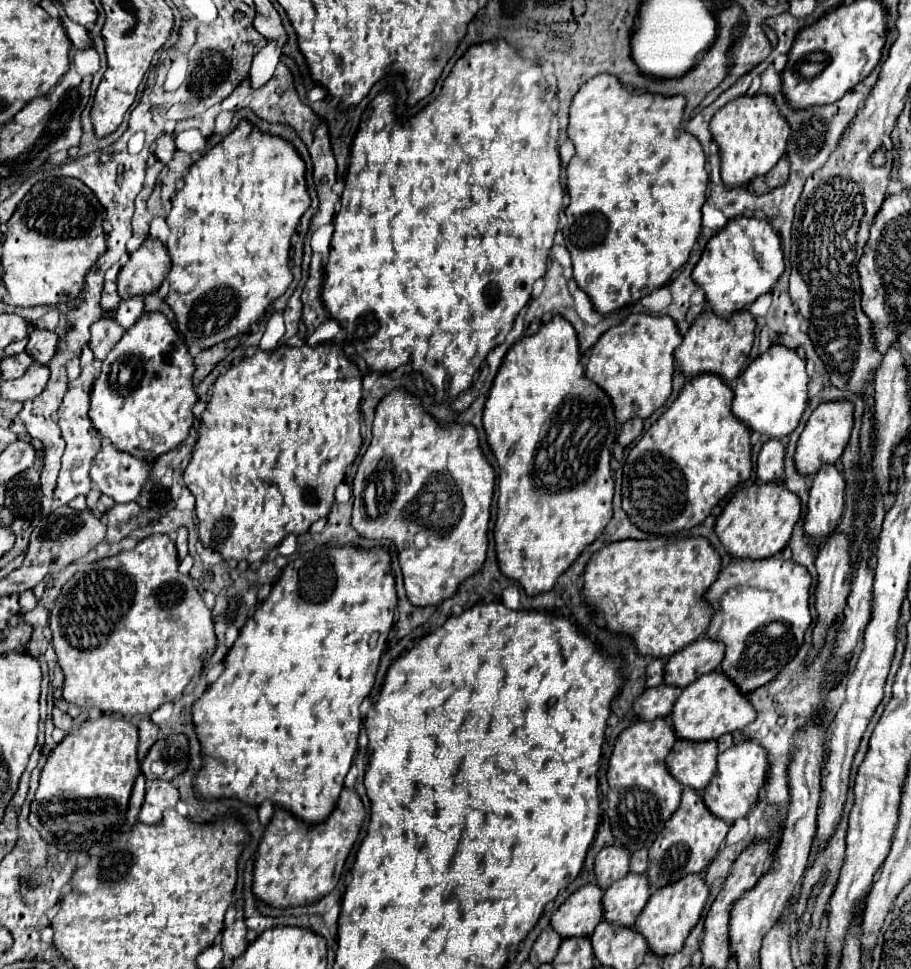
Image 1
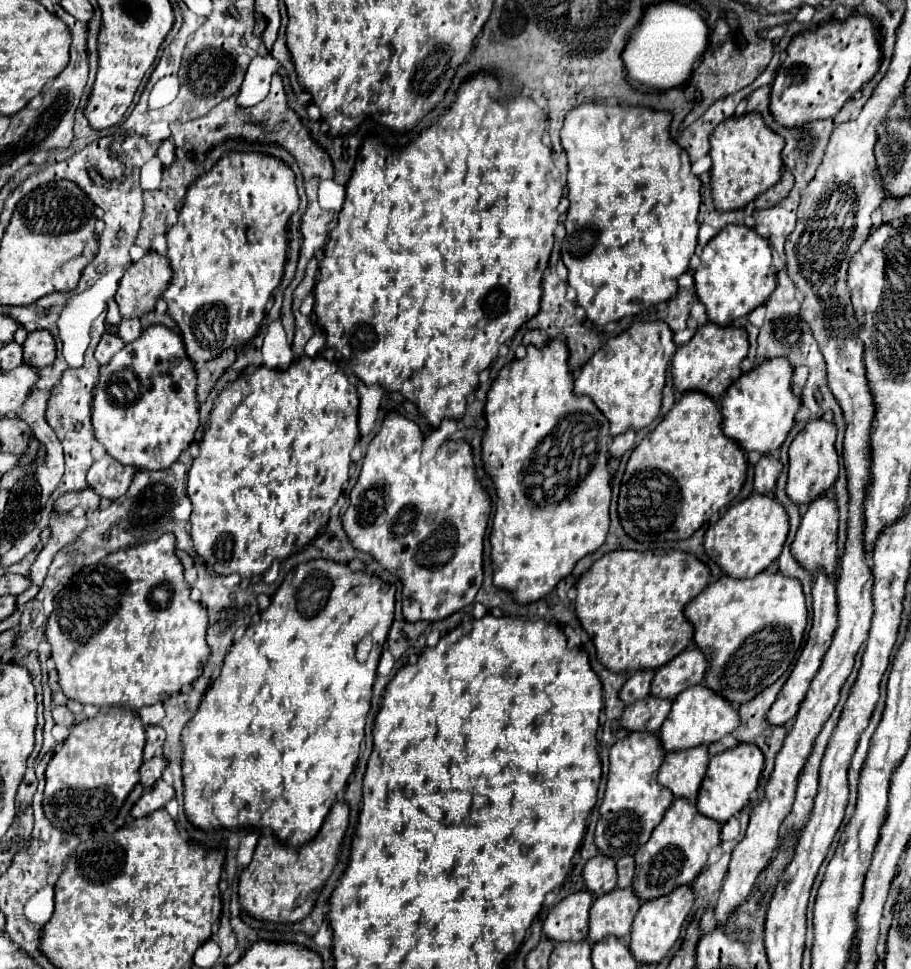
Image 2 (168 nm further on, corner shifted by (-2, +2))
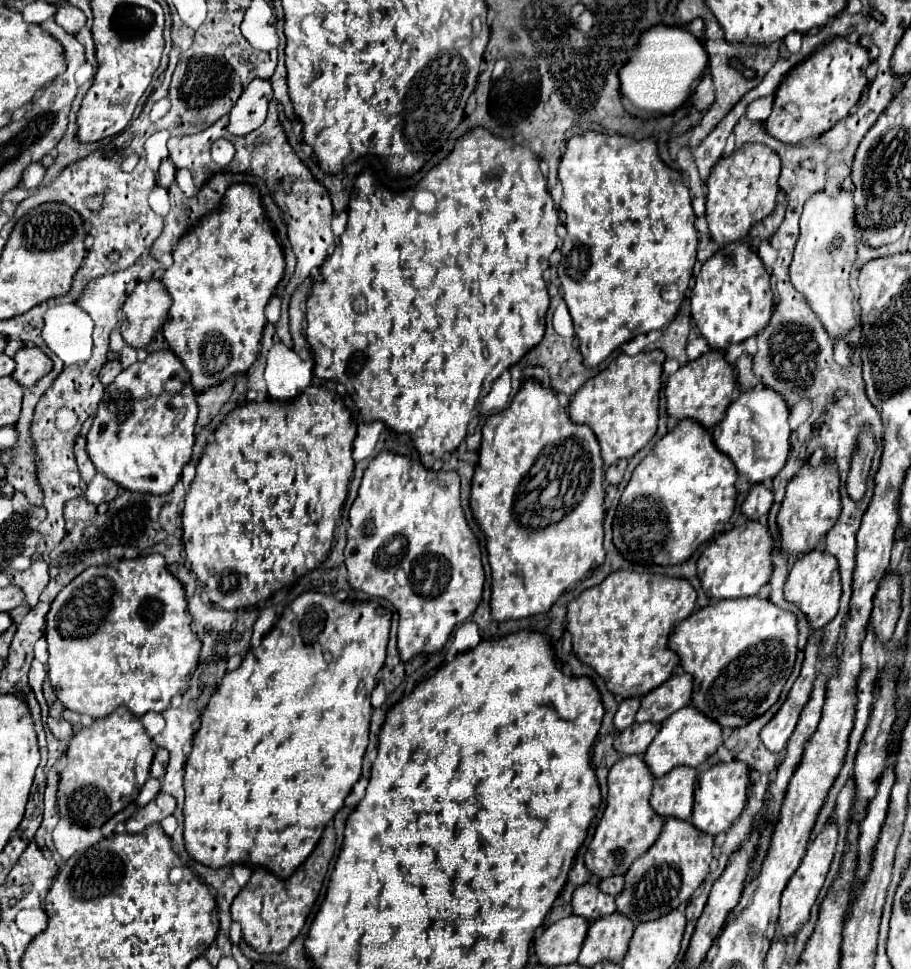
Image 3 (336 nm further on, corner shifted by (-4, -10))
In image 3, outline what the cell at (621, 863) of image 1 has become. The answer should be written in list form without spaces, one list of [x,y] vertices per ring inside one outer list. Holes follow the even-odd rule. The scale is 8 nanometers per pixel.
[[[590,880],[574,890],[572,894],[572,912],[584,916],[588,922],[616,912],[614,896],[604,894],[598,886],[598,880]]]

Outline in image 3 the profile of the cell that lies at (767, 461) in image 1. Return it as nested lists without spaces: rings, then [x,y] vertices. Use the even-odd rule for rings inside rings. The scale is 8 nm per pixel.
[[[754,484],[748,498],[742,504],[742,512],[750,518],[750,520],[762,520],[768,516],[770,506],[774,502],[774,494],[770,488],[766,488],[764,484]]]

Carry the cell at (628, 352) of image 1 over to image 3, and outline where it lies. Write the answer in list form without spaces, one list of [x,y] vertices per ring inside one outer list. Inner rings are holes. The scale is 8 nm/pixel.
[[[660,350],[640,352],[636,356],[620,354],[572,396],[570,418],[578,424],[588,424],[596,432],[606,466],[616,464],[620,458],[632,458],[656,434],[664,360],[666,356]]]

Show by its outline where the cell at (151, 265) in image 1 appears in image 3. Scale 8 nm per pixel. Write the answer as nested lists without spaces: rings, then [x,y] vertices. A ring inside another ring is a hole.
[[[150,278],[138,282],[122,306],[122,336],[132,348],[146,348],[154,334],[164,326],[170,308],[170,294],[162,280]]]

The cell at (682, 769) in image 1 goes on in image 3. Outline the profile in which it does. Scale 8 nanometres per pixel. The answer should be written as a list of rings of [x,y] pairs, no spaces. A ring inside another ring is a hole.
[[[678,766],[662,778],[654,780],[650,804],[660,816],[676,816],[690,820],[694,806],[694,786],[698,770],[690,766]]]

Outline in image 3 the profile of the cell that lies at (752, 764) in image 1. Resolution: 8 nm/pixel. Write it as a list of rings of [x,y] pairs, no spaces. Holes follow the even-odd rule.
[[[732,760],[728,764],[716,764],[710,770],[700,772],[698,788],[694,792],[692,824],[700,828],[700,832],[708,832],[710,836],[718,836],[720,832],[726,832],[746,806],[748,786],[750,786],[750,768],[740,760]]]

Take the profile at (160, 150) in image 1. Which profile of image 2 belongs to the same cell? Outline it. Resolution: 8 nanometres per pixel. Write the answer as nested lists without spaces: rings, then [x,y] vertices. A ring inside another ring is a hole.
[[[164,140],[164,142],[160,144],[156,156],[160,158],[162,166],[170,166],[170,164],[174,162],[174,158],[176,158],[176,156],[174,156],[174,144],[172,144],[170,140]]]

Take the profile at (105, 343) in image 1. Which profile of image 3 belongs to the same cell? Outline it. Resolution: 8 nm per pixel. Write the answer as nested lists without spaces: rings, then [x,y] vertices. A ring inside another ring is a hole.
[[[118,360],[106,362],[106,364],[102,366],[102,370],[100,370],[100,382],[102,382],[104,386],[108,386],[108,384],[120,374],[120,370],[122,370],[122,366],[120,366]]]

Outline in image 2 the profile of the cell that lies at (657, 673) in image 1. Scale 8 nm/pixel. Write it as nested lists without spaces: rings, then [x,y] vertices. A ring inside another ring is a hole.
[[[636,672],[636,674],[632,674],[620,690],[620,700],[624,704],[632,704],[636,700],[646,698],[648,692],[650,692],[652,676],[654,676],[654,672]]]

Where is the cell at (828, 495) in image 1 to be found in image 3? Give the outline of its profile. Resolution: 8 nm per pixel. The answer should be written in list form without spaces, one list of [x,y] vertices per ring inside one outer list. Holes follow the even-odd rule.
[[[810,550],[808,554],[800,554],[794,560],[794,566],[788,574],[784,596],[788,602],[794,602],[808,618],[812,630],[822,630],[838,612],[840,602],[840,570],[838,560],[826,550]]]

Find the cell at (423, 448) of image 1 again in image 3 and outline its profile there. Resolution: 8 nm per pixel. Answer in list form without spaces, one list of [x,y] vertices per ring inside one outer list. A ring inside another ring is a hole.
[[[384,448],[364,470],[358,496],[350,508],[350,526],[346,534],[348,544],[344,548],[344,556],[348,580],[352,588],[362,590],[368,596],[386,598],[396,606],[400,616],[398,650],[402,660],[410,660],[420,652],[440,652],[456,624],[464,622],[478,608],[484,586],[482,552],[460,504],[460,476],[456,470],[428,470],[420,460],[412,460]],[[396,568],[402,568],[408,574],[406,586],[396,584]]]

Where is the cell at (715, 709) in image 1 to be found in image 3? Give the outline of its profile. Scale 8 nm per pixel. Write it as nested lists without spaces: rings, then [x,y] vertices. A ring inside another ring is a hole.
[[[690,704],[686,708],[680,708],[668,720],[662,722],[662,728],[658,736],[652,740],[652,744],[648,746],[644,760],[646,764],[650,764],[648,768],[652,770],[654,776],[664,776],[676,766],[692,766],[692,768],[700,766],[706,758],[716,754],[716,750],[722,744],[724,744],[724,738],[722,738],[720,724],[716,724],[714,720],[706,720],[706,716],[700,714],[696,706]]]

